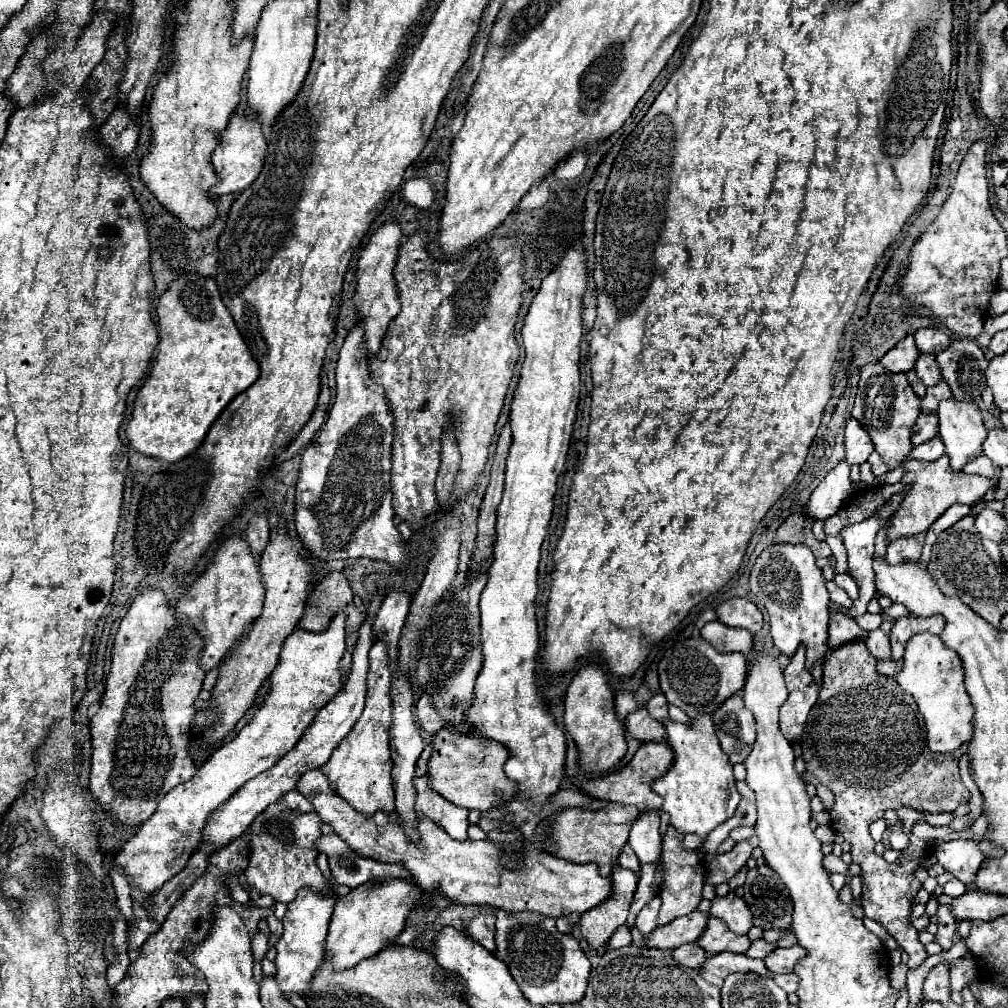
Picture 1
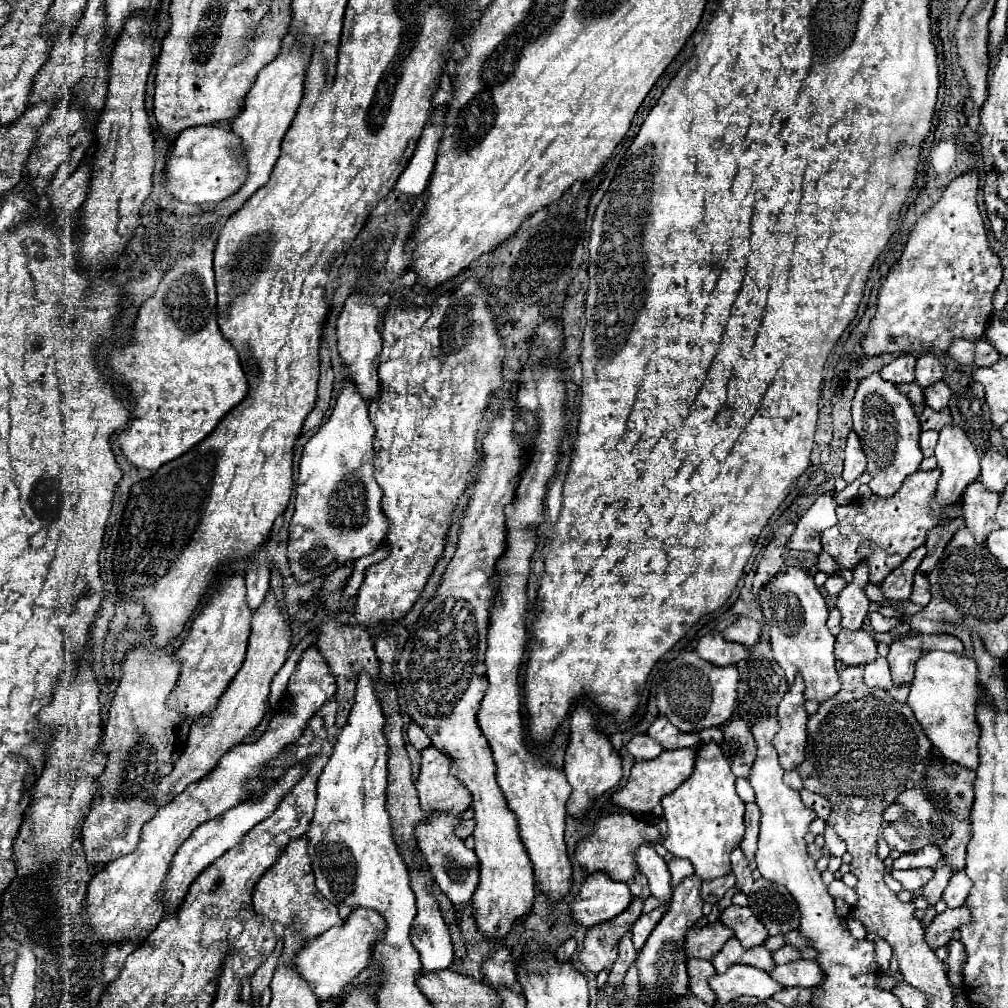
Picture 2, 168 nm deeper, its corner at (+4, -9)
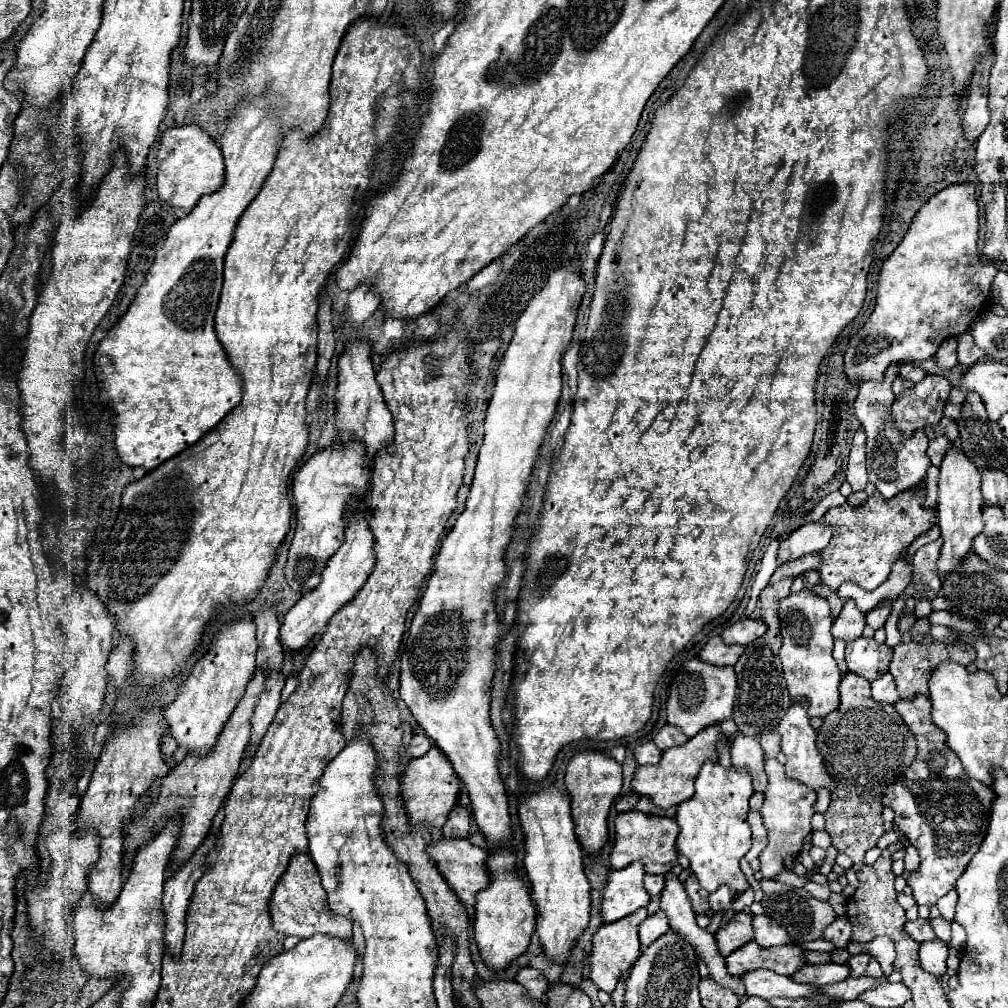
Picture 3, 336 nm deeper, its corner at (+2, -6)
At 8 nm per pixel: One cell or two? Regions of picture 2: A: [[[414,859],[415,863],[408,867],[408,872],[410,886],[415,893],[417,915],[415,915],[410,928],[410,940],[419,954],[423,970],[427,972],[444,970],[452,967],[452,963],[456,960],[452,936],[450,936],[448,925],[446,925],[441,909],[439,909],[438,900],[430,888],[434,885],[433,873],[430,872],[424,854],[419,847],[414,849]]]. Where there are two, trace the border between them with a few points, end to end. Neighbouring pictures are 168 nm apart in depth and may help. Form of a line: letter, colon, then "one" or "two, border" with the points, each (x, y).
A: one

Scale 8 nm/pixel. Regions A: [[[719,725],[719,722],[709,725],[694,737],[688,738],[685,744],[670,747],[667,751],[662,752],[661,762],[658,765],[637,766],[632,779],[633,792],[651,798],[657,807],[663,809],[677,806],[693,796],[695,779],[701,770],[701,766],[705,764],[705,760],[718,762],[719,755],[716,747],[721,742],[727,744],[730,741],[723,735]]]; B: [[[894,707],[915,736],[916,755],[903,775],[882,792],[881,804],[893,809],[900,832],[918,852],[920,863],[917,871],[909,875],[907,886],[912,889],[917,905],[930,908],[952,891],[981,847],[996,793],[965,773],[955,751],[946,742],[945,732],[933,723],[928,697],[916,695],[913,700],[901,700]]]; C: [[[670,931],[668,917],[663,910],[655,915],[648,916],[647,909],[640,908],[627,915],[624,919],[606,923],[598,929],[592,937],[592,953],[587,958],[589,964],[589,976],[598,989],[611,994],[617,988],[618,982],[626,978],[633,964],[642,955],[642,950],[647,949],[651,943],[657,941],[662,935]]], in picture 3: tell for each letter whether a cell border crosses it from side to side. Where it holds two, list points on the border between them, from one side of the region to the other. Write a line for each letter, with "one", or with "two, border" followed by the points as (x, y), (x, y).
A: one
B: one
C: two, border (648, 916), (638, 925), (638, 939), (642, 949)

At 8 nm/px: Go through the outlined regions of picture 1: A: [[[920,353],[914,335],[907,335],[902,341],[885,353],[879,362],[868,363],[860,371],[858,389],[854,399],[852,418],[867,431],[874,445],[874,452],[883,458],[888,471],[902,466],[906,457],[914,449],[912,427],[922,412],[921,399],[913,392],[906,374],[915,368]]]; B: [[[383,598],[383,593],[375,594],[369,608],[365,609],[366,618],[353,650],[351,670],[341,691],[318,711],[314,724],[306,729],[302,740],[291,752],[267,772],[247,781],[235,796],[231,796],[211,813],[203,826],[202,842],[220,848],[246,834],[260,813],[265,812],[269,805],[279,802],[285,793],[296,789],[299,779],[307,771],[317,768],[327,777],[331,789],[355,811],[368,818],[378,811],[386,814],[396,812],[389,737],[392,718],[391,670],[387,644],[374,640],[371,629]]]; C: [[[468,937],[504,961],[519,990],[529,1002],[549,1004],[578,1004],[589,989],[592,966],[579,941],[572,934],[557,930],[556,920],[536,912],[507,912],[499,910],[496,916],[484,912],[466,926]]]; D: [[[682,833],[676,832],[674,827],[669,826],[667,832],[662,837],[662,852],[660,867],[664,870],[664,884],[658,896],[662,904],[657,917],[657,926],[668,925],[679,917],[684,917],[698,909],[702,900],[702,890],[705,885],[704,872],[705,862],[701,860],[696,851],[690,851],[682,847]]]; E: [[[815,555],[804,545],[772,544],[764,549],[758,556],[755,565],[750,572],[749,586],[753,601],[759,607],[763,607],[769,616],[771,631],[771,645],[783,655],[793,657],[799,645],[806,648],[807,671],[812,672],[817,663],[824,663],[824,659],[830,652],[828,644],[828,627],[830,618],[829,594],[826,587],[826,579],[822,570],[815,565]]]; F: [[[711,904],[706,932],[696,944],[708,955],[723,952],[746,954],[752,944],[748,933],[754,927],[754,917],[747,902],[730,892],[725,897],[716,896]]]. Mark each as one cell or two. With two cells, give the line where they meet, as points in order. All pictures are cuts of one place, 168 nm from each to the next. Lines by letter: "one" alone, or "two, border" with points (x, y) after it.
A: two, border (877, 362), (892, 372), (906, 373)
B: two, border (374, 640), (367, 654), (365, 700), (361, 713), (328, 759), (319, 767)
C: two, border (496, 916), (494, 932), (495, 953)
D: one
E: one
F: two, border (710, 916), (715, 916), (721, 920), (733, 932), (739, 935), (747, 935)

